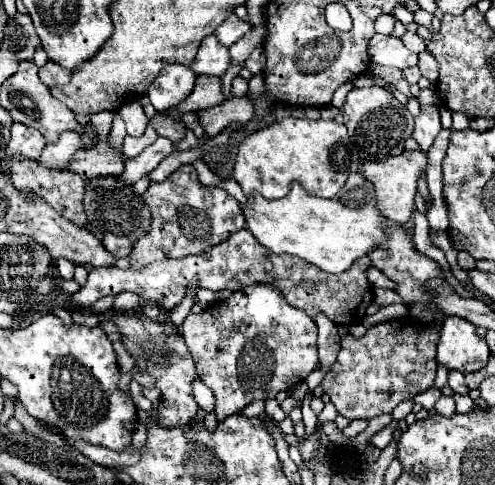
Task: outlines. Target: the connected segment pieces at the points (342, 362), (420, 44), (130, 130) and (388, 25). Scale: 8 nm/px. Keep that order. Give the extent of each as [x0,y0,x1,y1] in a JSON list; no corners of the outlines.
[[321,317,443,419],[401,33,425,53],[119,101,149,137],[375,15,395,35]]

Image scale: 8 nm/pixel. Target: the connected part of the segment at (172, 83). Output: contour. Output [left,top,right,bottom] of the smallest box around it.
[147,65,197,111]

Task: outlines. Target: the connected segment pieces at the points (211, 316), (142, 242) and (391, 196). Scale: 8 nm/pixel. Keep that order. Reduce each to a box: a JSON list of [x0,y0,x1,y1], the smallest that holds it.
[[181,285,317,423],[131,165,245,267],[361,149,427,225]]

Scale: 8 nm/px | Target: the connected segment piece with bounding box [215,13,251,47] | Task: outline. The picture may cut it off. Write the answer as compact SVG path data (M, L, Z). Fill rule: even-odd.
M233 13L231 17L227 17L227 19L217 27L215 33L219 35L221 45L231 47L231 45L233 45L237 39L241 39L249 29L251 29L249 21L243 21L243 19L239 19L239 17Z

